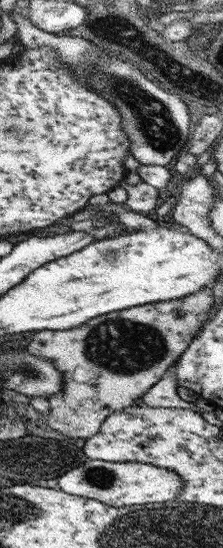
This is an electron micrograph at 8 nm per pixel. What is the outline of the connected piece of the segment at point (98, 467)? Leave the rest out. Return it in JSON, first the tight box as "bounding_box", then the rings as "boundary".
{"bounding_box":[57,459,183,507],"boundary":[[[87,459],[83,465],[65,472],[57,480],[59,489],[69,495],[94,499],[111,507],[129,507],[175,500],[179,490],[183,488],[183,479],[177,473],[165,467],[155,467],[137,461],[111,463],[99,459]]]}

